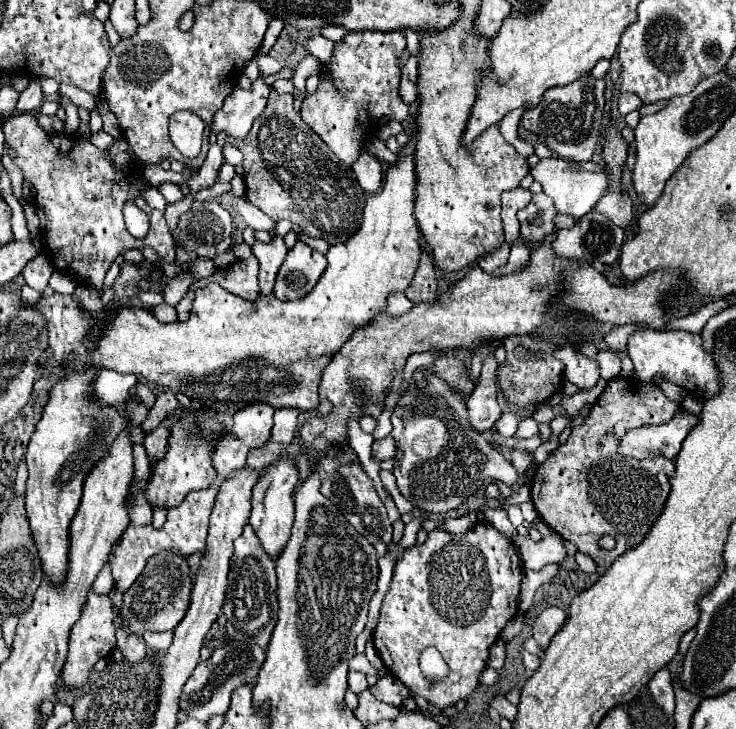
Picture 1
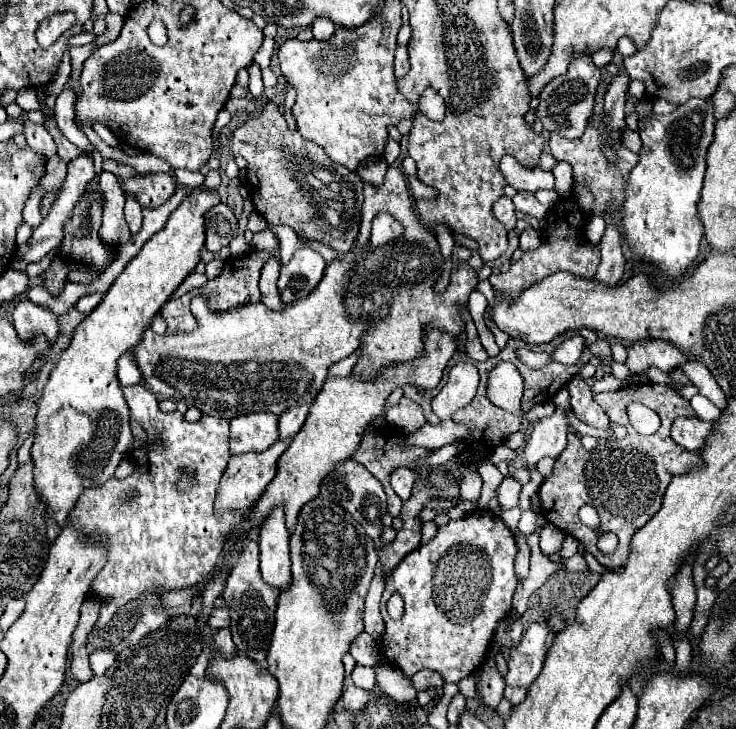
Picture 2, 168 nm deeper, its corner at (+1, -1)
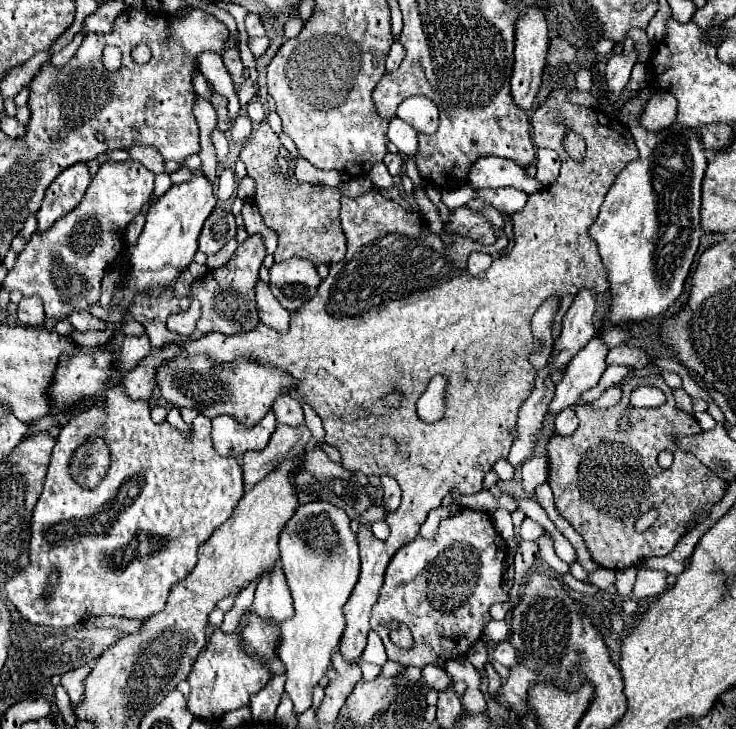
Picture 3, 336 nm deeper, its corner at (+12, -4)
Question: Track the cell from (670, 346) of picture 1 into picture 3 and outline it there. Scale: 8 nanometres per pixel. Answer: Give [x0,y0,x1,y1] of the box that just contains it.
[606,344,650,370]

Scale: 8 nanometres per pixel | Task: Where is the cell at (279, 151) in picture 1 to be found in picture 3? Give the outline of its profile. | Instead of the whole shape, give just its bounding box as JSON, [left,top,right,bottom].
[240,120,346,266]

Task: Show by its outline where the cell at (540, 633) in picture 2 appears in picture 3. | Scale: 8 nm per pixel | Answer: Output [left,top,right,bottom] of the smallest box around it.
[492,640,518,668]

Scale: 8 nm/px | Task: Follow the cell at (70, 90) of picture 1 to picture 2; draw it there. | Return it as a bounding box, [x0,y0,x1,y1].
[91,123,117,145]

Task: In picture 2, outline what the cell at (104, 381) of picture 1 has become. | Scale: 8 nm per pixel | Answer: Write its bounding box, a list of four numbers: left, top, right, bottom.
[117,353,141,389]

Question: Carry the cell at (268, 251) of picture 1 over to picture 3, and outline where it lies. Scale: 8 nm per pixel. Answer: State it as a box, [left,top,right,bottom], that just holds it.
[256,282,290,334]

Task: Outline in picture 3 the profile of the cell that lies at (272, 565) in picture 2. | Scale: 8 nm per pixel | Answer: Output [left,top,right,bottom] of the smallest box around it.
[252,564,294,624]

